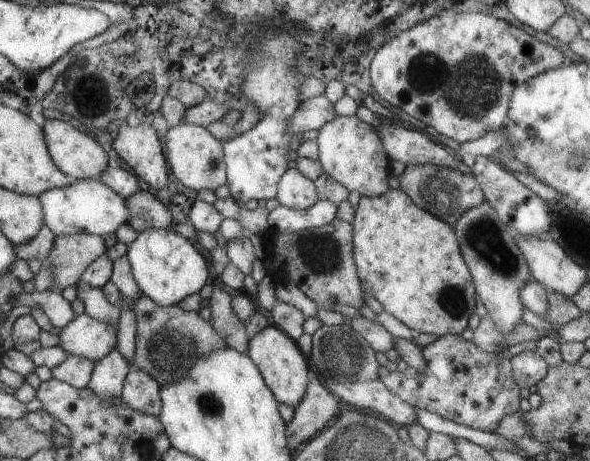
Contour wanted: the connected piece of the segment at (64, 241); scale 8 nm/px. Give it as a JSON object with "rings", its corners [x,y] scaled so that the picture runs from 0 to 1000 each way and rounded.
{"rings":[[[144,503],[95,512],[90,540],[69,573],[80,581],[88,575],[93,610],[85,629],[103,636],[110,623],[129,618],[142,584],[180,544],[173,512]]]}

